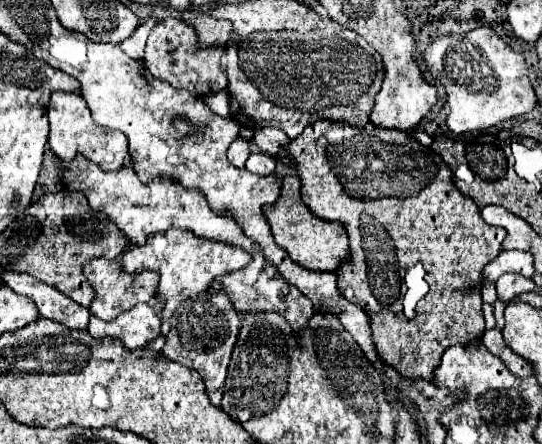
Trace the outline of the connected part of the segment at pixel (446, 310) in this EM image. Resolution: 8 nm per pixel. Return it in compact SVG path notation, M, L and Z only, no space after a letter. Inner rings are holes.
M319 120L315 124L309 124L303 134L299 134L295 140L291 140L285 148L283 148L289 156L289 162L291 166L297 170L299 178L301 178L301 198L303 202L311 208L311 212L321 218L321 220L335 220L335 222L341 222L347 230L347 236L349 236L349 260L345 260L339 268L337 268L337 286L339 286L339 292L353 304L359 304L367 316L371 318L371 330L373 330L373 342L377 346L377 354L387 362L391 364L401 376L405 378L423 378L423 380L431 380L433 378L433 370L437 366L437 362L441 360L441 354L449 348L449 346L455 346L455 344L461 344L465 346L467 342L475 340L481 336L483 332L483 312L481 312L481 270L487 262L491 262L499 252L501 252L501 242L505 238L505 230L503 228L497 228L497 226L489 226L485 224L485 220L481 218L479 214L479 208L475 206L473 200L465 198L453 184L451 180L451 170L449 166L441 160L441 156L437 156L433 150L429 150L427 146L421 146L417 140L413 140L407 132L401 132L401 130L387 130L387 128L379 128L379 126L373 126L369 124L367 128L353 128L349 124L343 124L343 122L331 122L331 120ZM317 136L327 136L329 140L329 146L325 152L319 152L315 148L315 140ZM417 262L421 262L425 268L427 268L427 284L429 284L429 292L420 300L420 303L416 306L416 314L414 318L407 318L405 312L403 312L403 298L405 298L405 292L407 292L407 286L403 284L403 276L407 274L407 270L411 266L415 266Z

